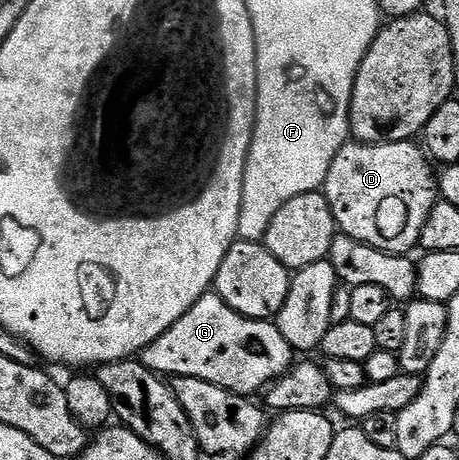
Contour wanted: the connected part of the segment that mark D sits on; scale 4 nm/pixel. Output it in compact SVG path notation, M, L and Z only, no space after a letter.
M347 141L333 157L329 173L321 188L340 232L373 249L394 255L407 255L410 247L418 244L419 234L437 201L437 179L429 168L429 160L420 144L406 143L356 143Z

